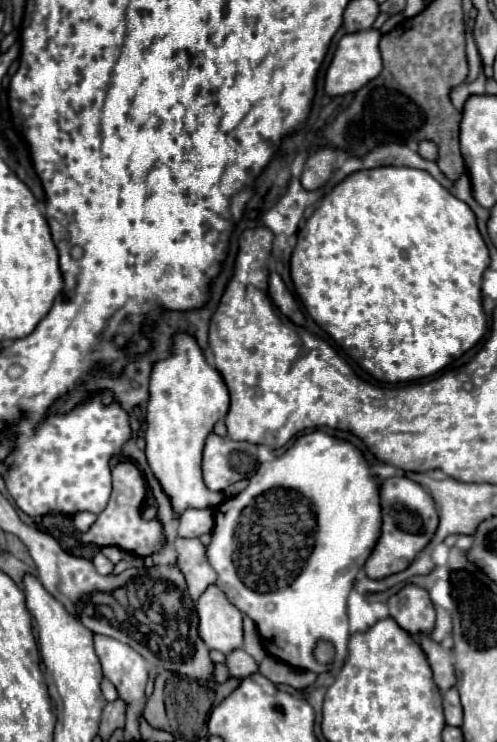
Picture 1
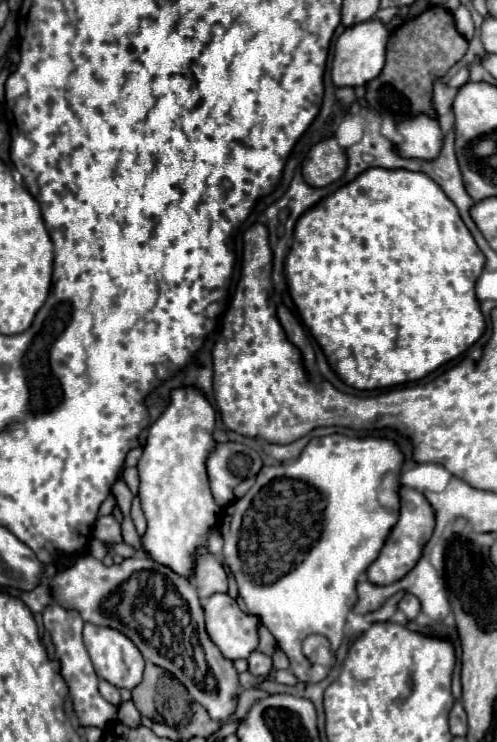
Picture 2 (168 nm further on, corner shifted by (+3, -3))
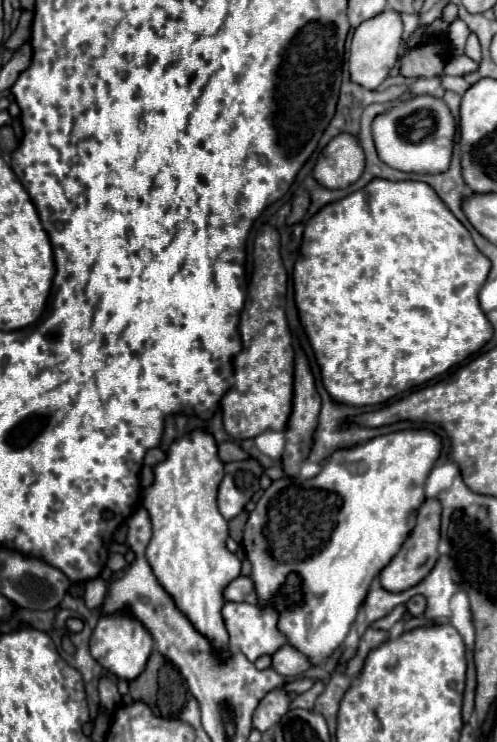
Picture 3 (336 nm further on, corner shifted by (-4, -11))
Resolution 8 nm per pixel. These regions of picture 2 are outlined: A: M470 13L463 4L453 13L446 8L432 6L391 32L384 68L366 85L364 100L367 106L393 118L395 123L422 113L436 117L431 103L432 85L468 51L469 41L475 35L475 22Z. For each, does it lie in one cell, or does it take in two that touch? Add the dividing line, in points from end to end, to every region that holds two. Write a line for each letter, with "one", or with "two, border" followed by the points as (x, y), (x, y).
A: two, border (452, 13), (454, 27), (468, 41)

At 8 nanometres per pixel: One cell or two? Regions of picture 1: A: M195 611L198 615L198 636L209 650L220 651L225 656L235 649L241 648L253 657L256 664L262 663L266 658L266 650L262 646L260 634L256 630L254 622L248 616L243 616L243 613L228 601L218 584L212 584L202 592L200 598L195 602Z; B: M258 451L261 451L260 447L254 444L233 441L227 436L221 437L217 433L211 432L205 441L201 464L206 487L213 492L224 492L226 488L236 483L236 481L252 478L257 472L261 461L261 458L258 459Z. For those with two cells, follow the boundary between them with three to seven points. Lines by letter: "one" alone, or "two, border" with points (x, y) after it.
A: two, border (243, 616), (242, 632), (241, 648)
B: one

